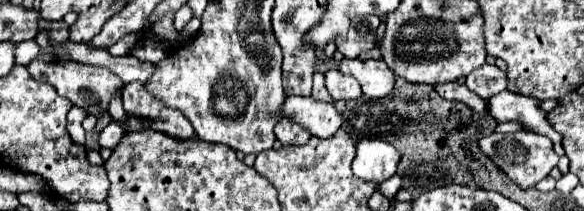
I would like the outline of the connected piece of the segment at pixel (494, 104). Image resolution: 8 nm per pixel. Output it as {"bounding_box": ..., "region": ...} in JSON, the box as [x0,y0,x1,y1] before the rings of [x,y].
{"bounding_box":[486,91,565,156],"region":[[[502,91],[502,93],[496,93],[494,97],[490,97],[486,101],[486,105],[488,105],[488,115],[494,117],[498,123],[520,121],[520,123],[524,123],[526,129],[550,137],[558,156],[565,155],[562,143],[560,143],[560,135],[552,129],[552,125],[548,125],[546,111],[542,111],[538,107],[538,101],[534,97],[520,97],[516,93]]]}

